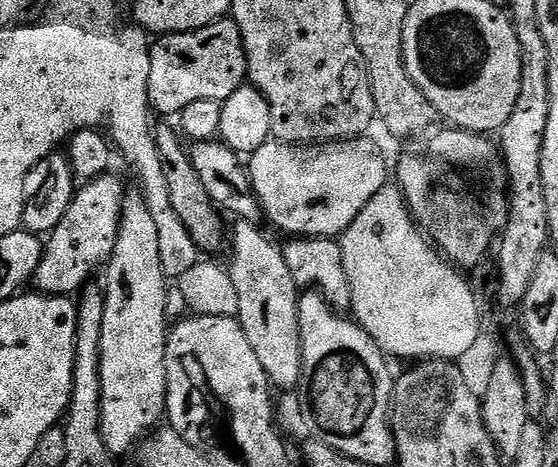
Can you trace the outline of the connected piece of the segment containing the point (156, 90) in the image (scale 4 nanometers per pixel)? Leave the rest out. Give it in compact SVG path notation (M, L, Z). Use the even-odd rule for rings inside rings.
M233 19L213 21L208 27L191 29L189 33L168 33L150 46L148 99L151 110L163 113L163 118L173 118L199 99L227 101L247 81L246 48L240 27Z

